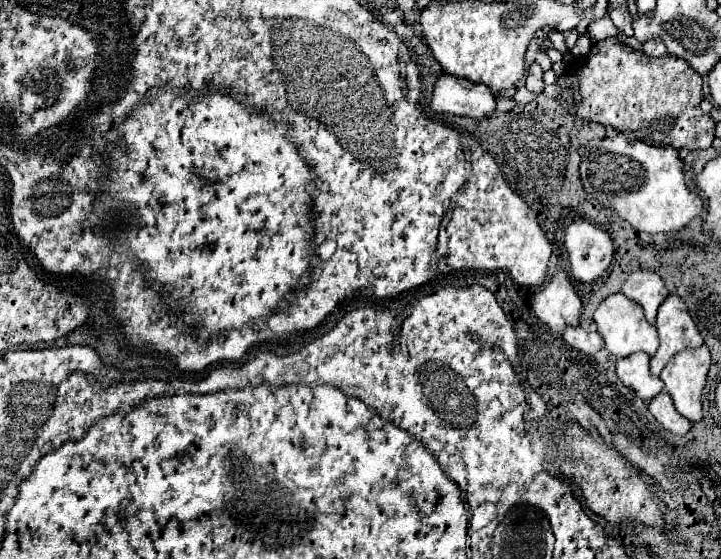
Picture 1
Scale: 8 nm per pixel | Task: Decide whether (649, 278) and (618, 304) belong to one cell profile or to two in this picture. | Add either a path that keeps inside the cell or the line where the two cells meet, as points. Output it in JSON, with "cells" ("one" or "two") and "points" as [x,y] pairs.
{"cells":"two","points":[[621,291],[627,298],[641,306],[644,310],[646,321],[650,325],[655,325]]}

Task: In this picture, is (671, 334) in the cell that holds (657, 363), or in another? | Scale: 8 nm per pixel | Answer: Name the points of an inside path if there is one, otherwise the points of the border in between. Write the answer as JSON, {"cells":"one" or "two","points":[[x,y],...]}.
{"cells":"one","points":[[671,349]]}

